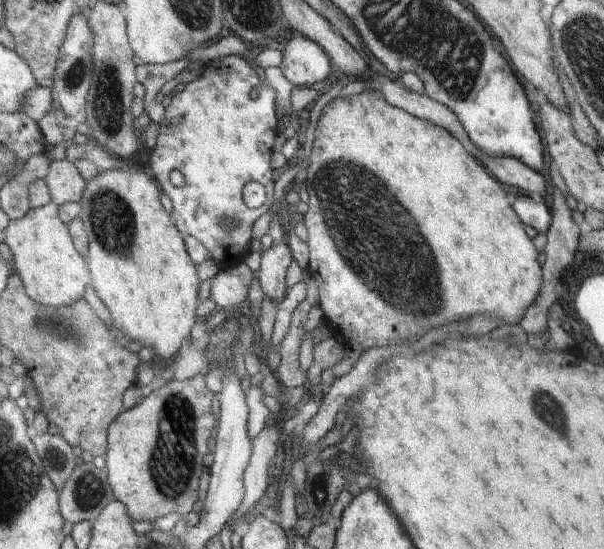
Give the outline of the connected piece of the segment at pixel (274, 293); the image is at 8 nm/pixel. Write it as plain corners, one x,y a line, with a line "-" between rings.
283,237
279,244
273,242
265,252
262,252
260,269
256,275
265,296
273,302
281,302
285,296
287,266
289,264
291,264
291,250

